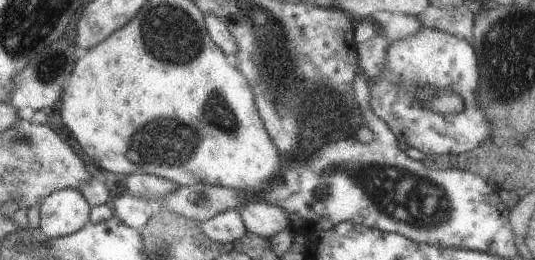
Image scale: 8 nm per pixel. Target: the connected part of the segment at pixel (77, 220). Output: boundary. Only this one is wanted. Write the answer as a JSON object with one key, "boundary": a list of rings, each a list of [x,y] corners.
{"boundary":[[[78,189],[54,190],[39,205],[38,229],[49,240],[63,238],[88,223],[89,211],[90,206]]]}

